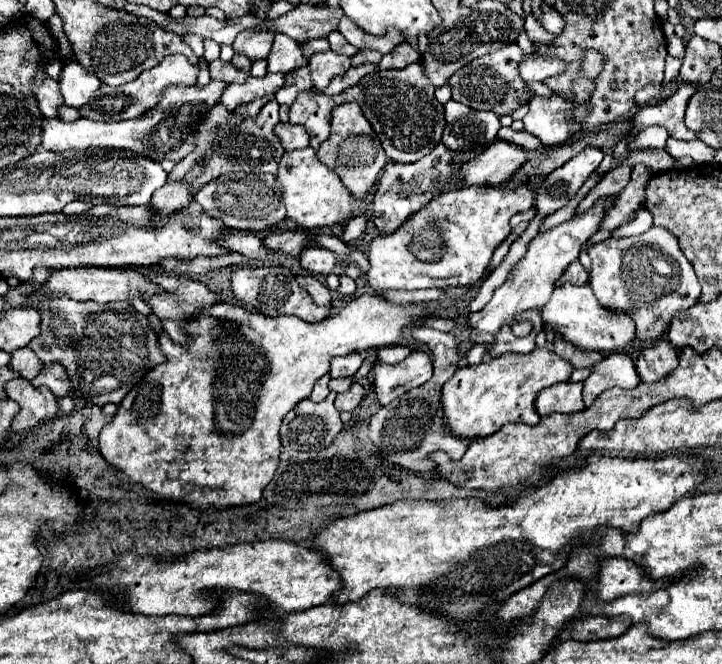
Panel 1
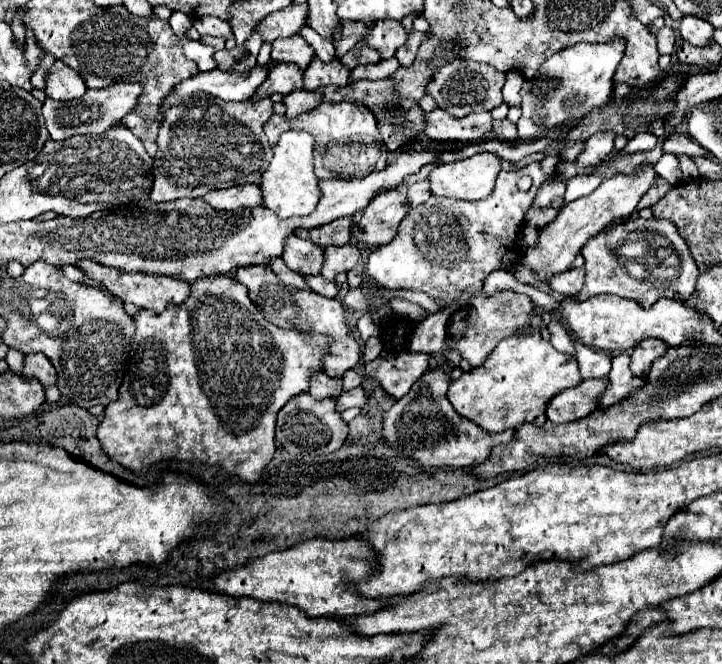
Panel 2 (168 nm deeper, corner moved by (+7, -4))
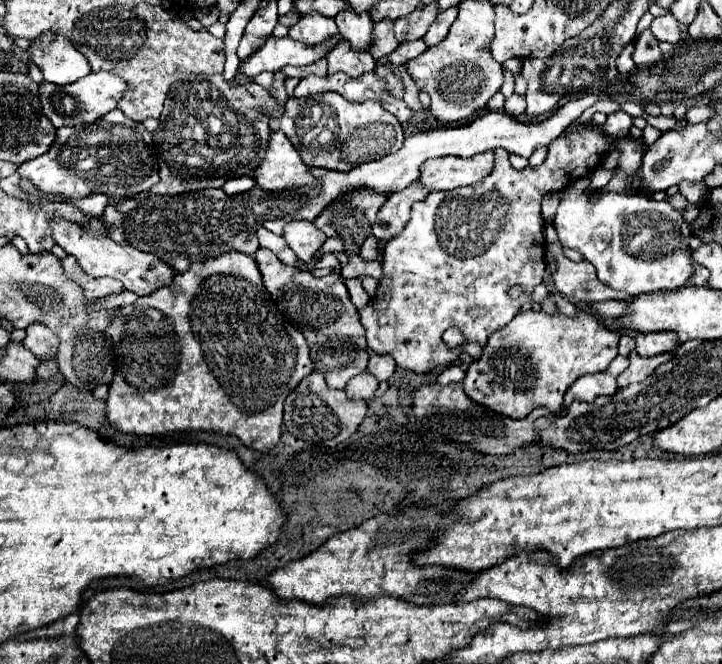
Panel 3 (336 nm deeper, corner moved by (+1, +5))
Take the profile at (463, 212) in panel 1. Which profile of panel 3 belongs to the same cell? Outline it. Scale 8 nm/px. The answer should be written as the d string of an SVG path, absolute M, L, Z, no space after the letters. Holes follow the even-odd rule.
M578 127L576 133L562 135L550 145L550 153L546 161L538 167L514 169L508 161L508 153L504 149L496 149L494 171L484 183L476 187L460 187L454 191L432 191L424 201L412 205L410 221L400 235L390 239L382 253L382 271L384 279L376 289L376 297L368 303L368 309L360 313L360 321L366 329L366 343L378 355L390 355L396 361L396 367L412 371L412 373L428 373L436 367L450 365L464 351L472 359L482 355L482 349L488 337L504 327L522 307L522 303L530 301L530 295L536 285L542 283L546 261L544 261L544 237L542 237L542 215L540 215L540 197L544 193L562 191L572 185L576 179L584 175L592 175L594 167L604 159L604 155L612 149L620 149L622 157L618 167L626 173L636 173L640 167L640 159L644 155L644 145L634 139L618 139L616 143L602 135L600 129ZM522 285L524 293L518 299L510 299L506 295L508 287ZM448 327L458 327L466 339L462 347L448 347L442 341L442 333Z

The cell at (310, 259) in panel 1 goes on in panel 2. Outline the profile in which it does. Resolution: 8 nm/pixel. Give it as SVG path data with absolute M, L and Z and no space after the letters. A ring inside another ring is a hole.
M288 236L284 244L284 254L282 254L286 266L302 276L314 276L320 274L322 264L324 264L324 248L298 238L298 236Z

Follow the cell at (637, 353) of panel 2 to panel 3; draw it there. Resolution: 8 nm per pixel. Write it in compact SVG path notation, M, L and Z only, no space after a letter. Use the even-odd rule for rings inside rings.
M648 333L648 335L634 335L636 339L636 353L640 357L652 357L660 353L670 353L678 347L678 337L674 333Z

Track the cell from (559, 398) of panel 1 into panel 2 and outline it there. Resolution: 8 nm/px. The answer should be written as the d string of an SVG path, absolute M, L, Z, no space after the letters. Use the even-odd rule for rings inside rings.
M608 376L604 378L590 378L578 384L576 388L562 390L556 394L546 410L546 416L554 424L562 422L574 422L598 408L598 400L602 398L604 390L608 386Z

